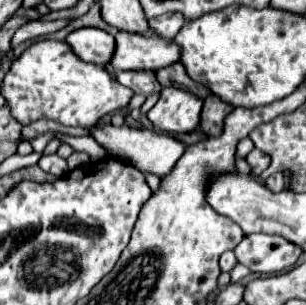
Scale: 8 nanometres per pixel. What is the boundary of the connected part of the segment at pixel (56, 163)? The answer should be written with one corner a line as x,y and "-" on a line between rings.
51,154
51,156
41,156
39,160
39,168
49,172
49,174
55,174
55,176
63,176
65,170
67,170
67,162
63,158
59,158
57,154

